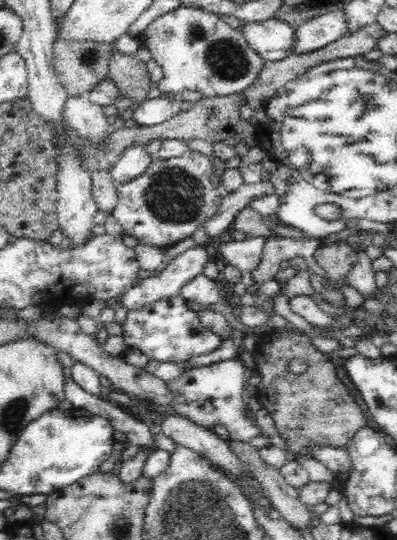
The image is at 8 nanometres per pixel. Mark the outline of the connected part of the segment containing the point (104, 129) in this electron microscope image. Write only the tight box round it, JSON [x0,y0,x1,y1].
[64,96,112,140]

